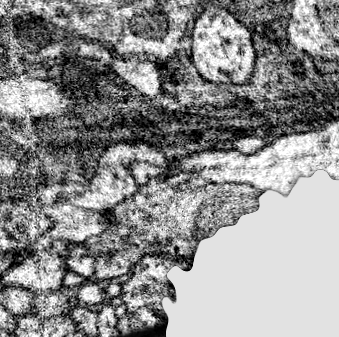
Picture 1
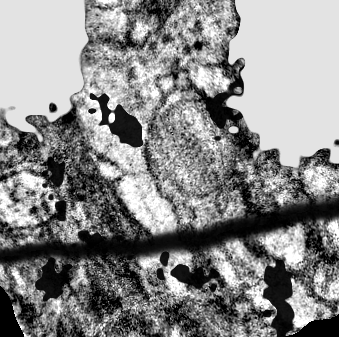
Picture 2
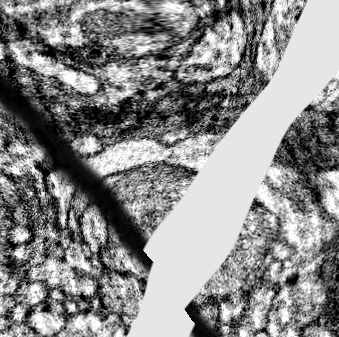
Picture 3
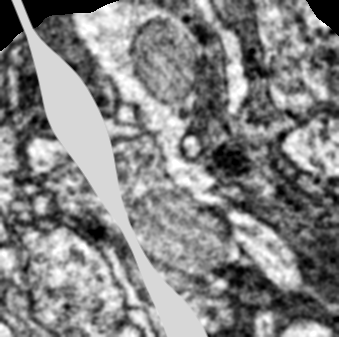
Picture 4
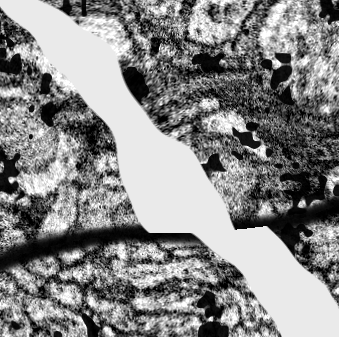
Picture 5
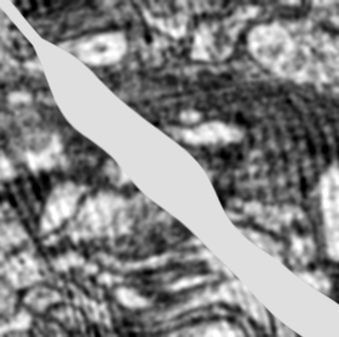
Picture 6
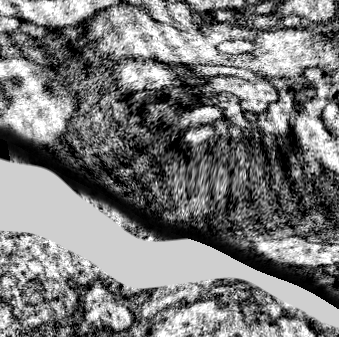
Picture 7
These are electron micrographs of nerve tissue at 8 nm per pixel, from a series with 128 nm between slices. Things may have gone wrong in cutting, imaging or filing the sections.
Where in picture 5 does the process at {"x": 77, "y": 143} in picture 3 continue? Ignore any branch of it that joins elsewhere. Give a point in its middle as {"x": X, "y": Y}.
{"x": 101, "y": 163}

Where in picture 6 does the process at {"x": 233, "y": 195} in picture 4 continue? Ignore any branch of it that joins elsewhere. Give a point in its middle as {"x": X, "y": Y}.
{"x": 191, "y": 117}

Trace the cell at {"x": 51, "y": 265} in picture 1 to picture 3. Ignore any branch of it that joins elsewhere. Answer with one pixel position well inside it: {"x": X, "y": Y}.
{"x": 61, "y": 185}

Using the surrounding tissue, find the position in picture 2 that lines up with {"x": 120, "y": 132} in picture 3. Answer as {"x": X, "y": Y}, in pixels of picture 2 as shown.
{"x": 127, "y": 225}

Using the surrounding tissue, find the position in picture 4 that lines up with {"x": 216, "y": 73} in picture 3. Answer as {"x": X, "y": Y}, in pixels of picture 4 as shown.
{"x": 315, "y": 164}

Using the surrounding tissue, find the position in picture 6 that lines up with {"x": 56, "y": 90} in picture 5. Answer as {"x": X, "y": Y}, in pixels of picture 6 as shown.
{"x": 101, "y": 61}

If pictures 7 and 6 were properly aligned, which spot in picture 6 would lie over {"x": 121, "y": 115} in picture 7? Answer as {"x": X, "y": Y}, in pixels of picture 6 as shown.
{"x": 238, "y": 179}

